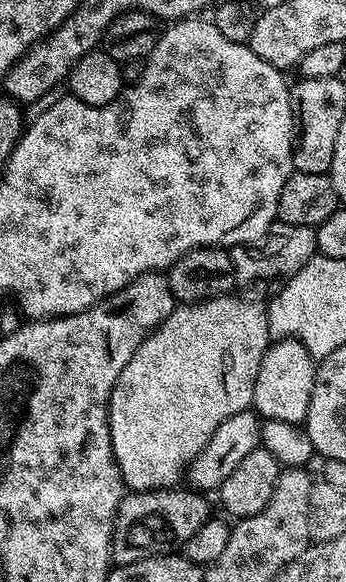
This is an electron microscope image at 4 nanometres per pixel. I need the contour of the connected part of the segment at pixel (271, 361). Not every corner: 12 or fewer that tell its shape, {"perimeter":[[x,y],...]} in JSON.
{"perimeter":[[276,340],[261,359],[254,412],[302,426],[316,358]]}

